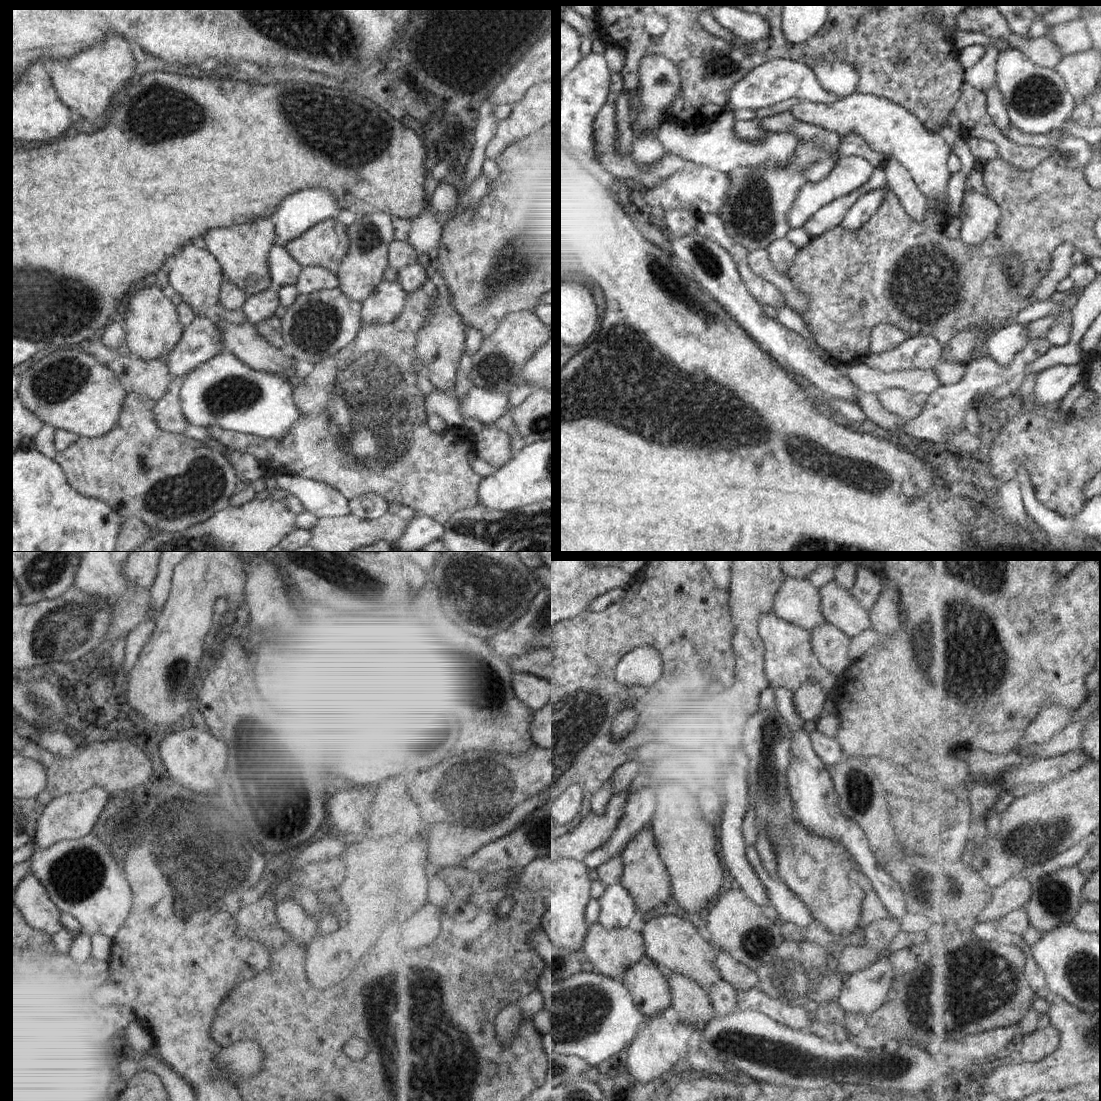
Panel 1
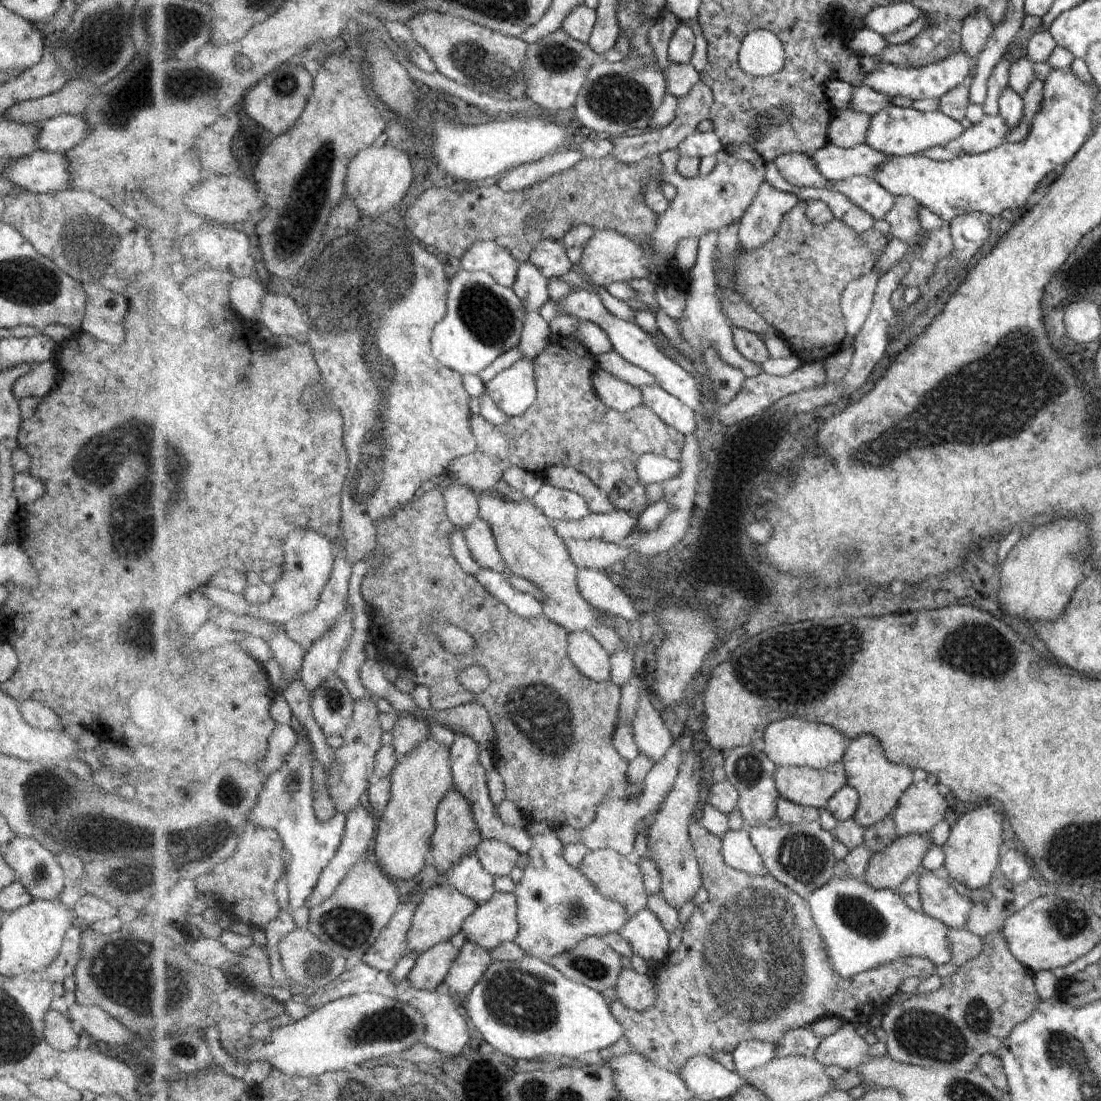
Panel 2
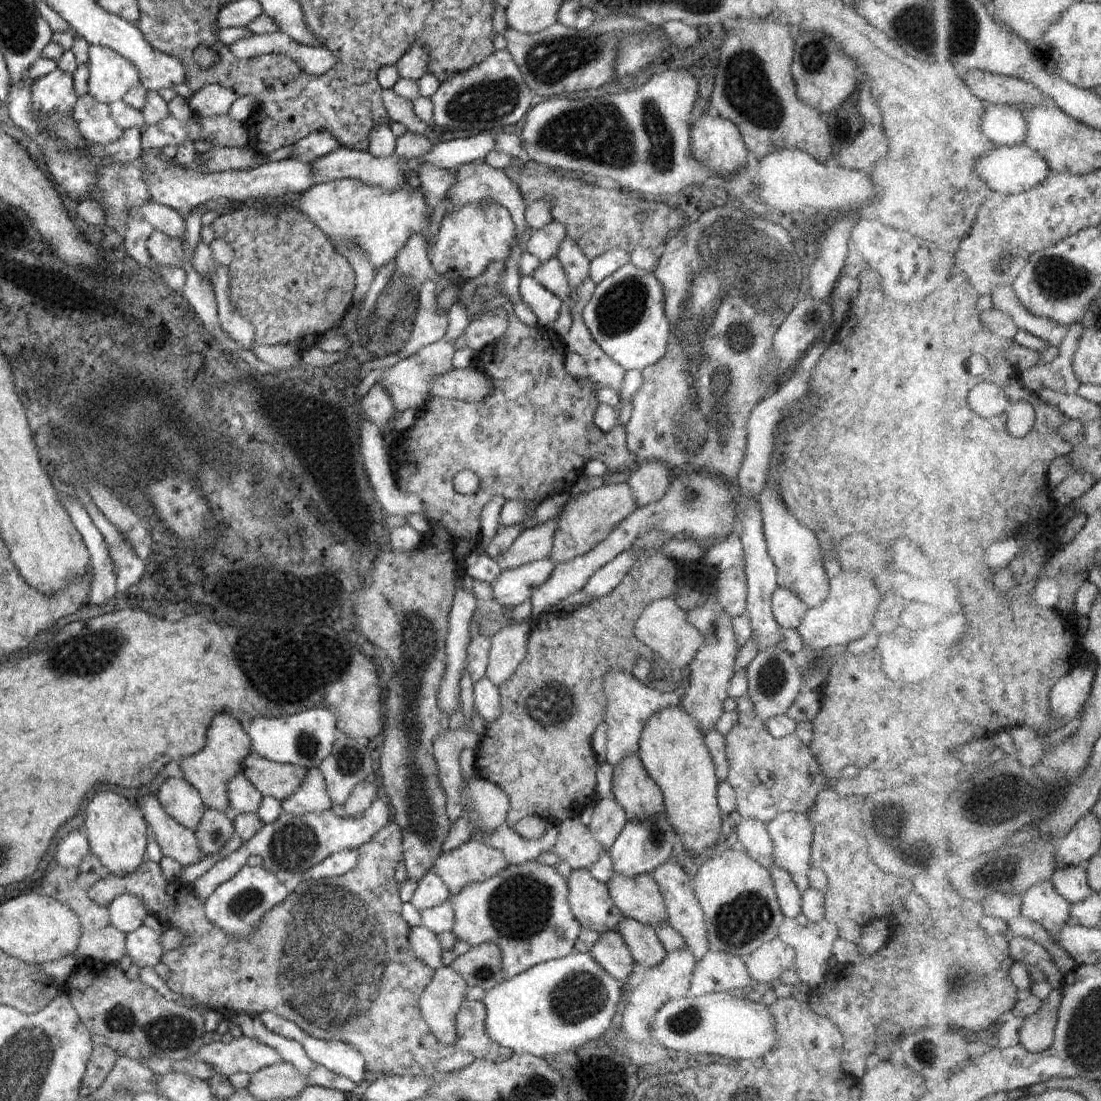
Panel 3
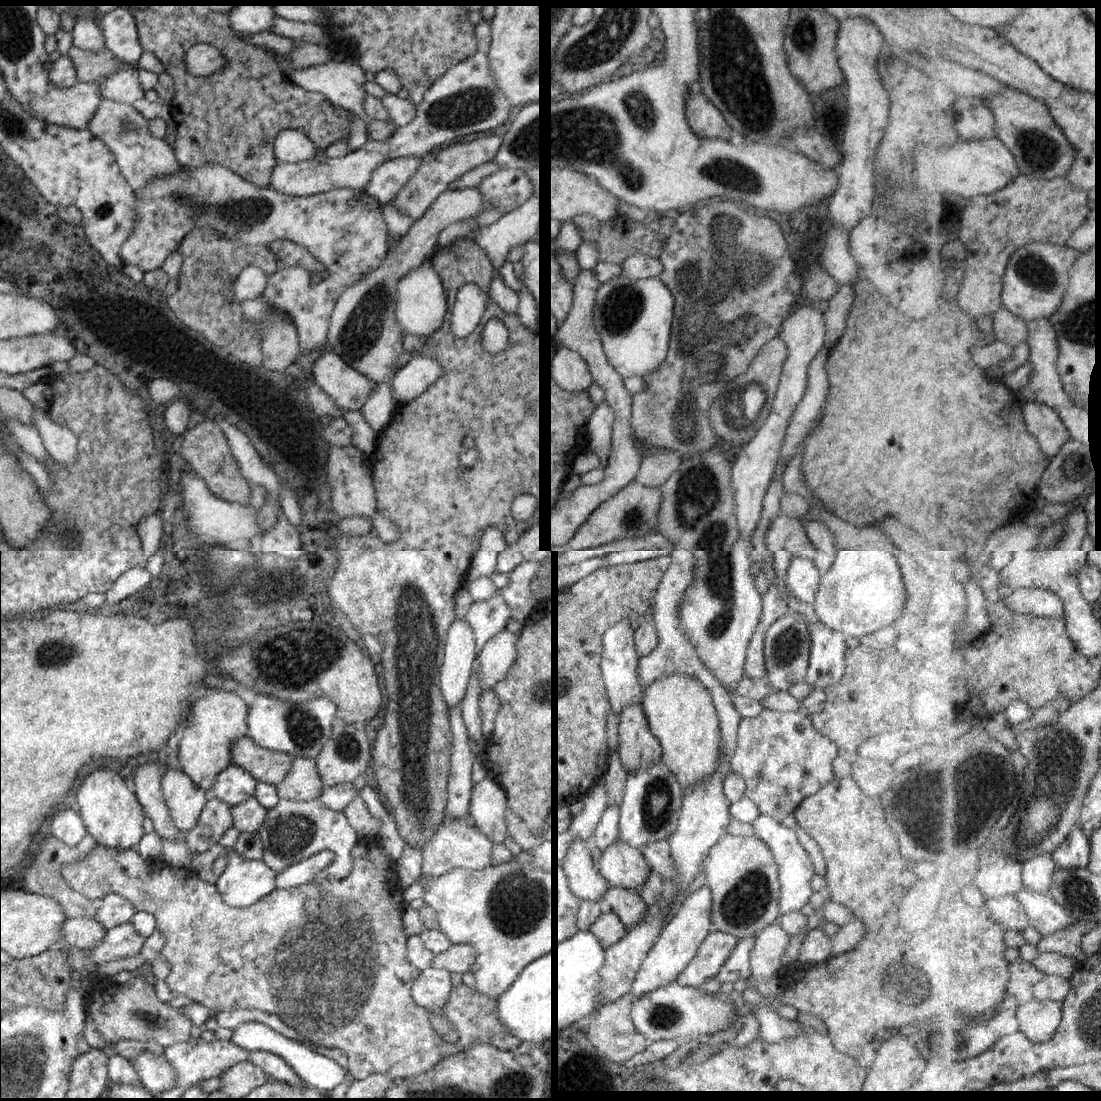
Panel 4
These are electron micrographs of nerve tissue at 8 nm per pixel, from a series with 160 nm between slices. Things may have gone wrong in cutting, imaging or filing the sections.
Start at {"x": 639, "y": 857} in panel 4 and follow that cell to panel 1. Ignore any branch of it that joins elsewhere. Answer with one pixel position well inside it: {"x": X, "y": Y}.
{"x": 670, "y": 942}

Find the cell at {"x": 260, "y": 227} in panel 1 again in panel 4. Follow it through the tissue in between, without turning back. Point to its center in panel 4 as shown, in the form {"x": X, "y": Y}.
{"x": 219, "y": 717}

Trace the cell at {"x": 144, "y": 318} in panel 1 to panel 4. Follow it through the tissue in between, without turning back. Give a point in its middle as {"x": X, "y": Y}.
{"x": 107, "y": 803}

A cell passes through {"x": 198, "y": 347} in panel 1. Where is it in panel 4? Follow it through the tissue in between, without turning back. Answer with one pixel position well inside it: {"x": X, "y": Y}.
{"x": 113, "y": 910}

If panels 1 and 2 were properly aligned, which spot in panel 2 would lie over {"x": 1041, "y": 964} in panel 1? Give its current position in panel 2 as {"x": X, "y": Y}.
{"x": 56, "y": 954}

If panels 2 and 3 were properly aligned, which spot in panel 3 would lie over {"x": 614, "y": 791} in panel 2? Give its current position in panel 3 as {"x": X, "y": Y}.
{"x": 486, "y": 791}

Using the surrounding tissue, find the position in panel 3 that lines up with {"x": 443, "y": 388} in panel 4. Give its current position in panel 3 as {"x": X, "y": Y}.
{"x": 455, "y": 383}

